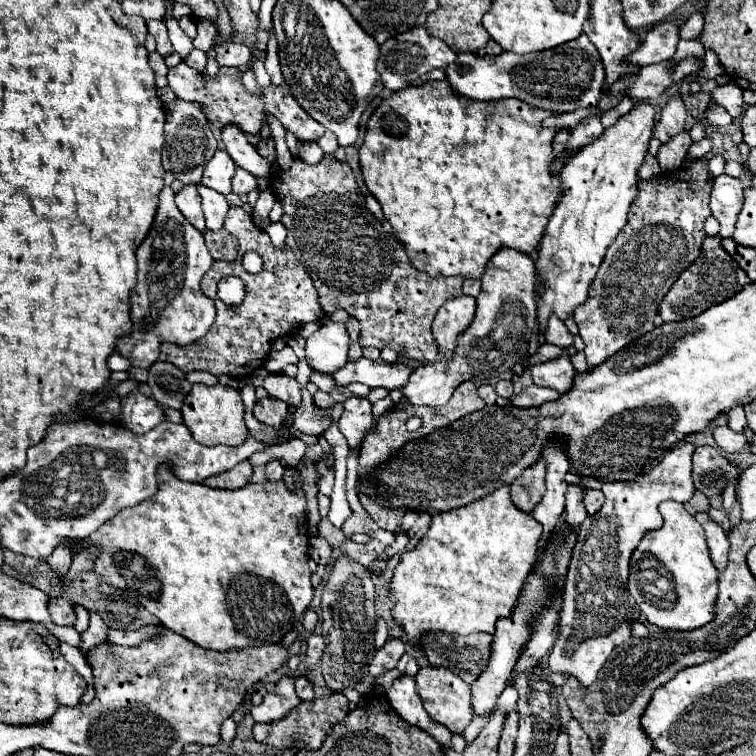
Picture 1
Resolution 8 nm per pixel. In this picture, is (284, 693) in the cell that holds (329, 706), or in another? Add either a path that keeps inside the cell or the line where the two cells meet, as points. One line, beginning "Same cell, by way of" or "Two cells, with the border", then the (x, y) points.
Two cells, with the border (256, 723), (272, 724), (273, 722), (284, 720), (302, 701)

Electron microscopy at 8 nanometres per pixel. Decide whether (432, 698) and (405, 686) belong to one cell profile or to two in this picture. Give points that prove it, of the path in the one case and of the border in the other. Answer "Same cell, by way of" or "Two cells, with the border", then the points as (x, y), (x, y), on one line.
Two cells, with the border (414, 677), (417, 694), (419, 694), (430, 719), (434, 723), (442, 724), (445, 728), (448, 728), (454, 735)

